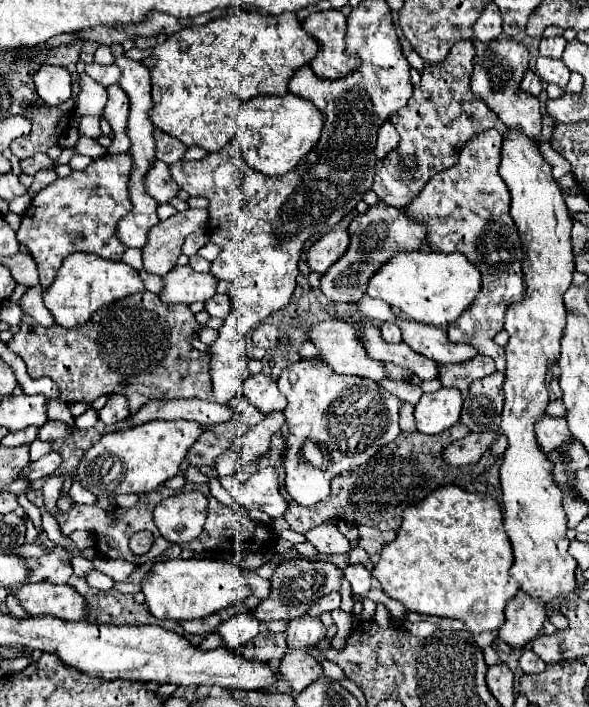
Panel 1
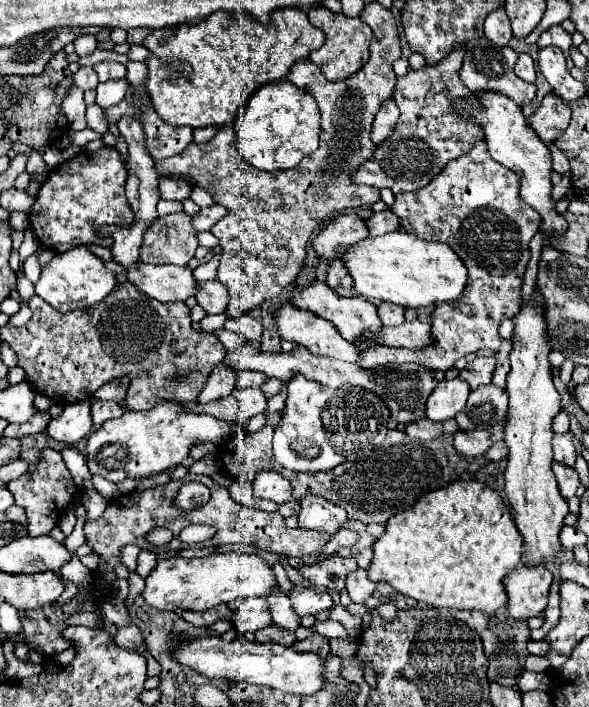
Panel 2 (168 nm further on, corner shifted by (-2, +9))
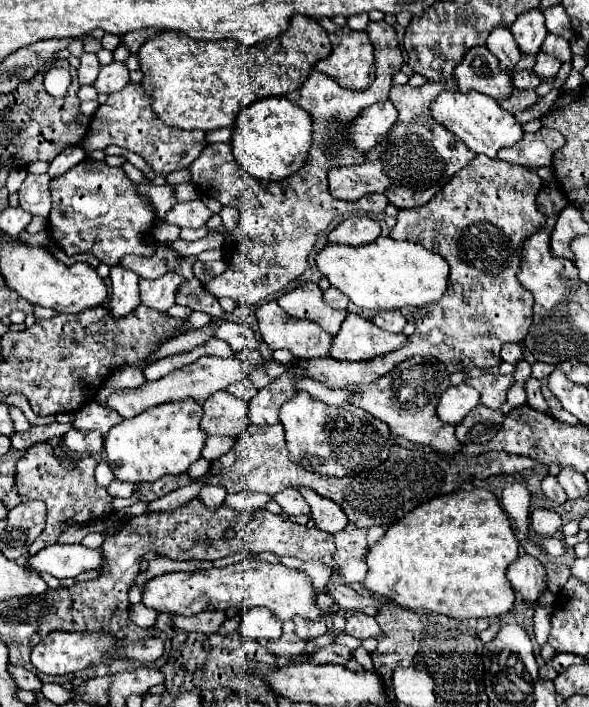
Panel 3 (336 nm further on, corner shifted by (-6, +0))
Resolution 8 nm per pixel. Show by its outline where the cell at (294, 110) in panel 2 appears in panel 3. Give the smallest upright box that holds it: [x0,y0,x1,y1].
[231,97,311,181]

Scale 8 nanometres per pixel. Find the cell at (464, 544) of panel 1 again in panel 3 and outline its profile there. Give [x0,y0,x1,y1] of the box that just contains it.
[363,489,519,619]

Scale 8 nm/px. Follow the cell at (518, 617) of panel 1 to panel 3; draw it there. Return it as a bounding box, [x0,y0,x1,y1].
[507,553,547,605]

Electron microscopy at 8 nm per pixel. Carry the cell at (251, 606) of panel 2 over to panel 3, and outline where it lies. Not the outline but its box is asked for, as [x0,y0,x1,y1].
[243,607,281,641]

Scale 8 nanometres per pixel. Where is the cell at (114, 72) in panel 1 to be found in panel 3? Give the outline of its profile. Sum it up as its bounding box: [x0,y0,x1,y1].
[93,63,129,93]

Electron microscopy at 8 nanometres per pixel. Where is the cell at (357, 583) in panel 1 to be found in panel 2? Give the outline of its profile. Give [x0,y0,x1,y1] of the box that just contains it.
[347,568,377,604]

